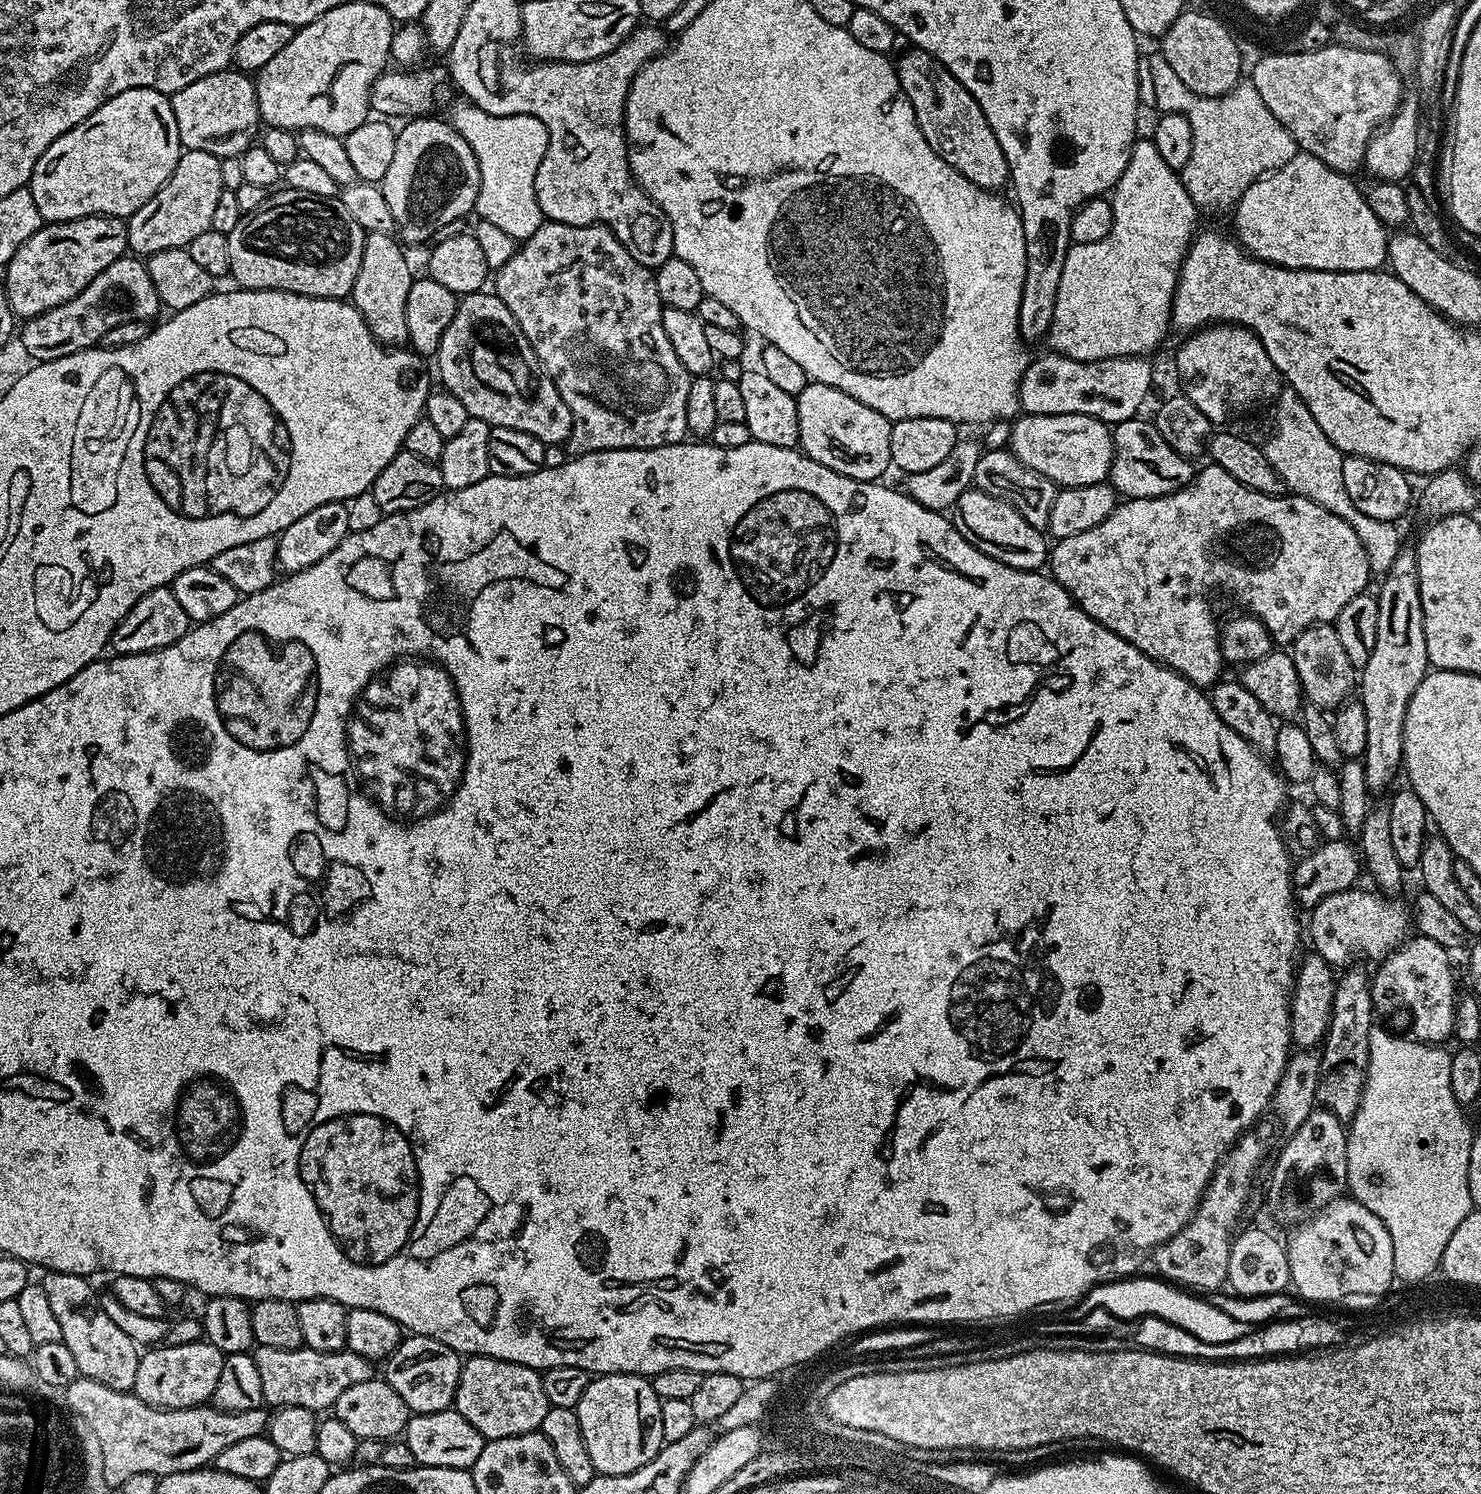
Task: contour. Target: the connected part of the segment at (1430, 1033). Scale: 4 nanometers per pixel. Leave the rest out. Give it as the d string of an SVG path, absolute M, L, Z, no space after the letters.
M1416 934L1379 961L1376 974L1371 977L1372 1002L1376 1010L1382 1008L1405 1008L1420 1027L1418 1039L1423 1044L1443 1045L1453 1039L1456 976L1448 965L1449 949L1438 946L1434 938Z

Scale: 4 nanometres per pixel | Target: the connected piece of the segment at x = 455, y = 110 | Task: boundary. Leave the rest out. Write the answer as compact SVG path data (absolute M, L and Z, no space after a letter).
M471 102L464 104L453 103L446 113L446 119L452 125L452 129L474 150L474 158L478 162L480 171L480 189L474 209L475 215L480 215L492 228L497 228L504 236L509 236L515 242L523 242L545 223L546 218L540 212L538 198L534 194L534 174L538 174L538 166L542 158L548 152L548 131L538 118L533 116L522 116L519 114L497 114L494 112L483 112Z

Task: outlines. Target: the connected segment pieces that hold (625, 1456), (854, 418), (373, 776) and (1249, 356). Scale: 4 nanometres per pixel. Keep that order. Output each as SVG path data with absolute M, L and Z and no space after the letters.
M617 1372L589 1379L575 1409L586 1454L590 1454L590 1462L594 1462L599 1475L630 1474L659 1454L665 1445L660 1401L654 1394L651 1379L642 1376Z
M810 382L797 394L799 447L805 456L843 476L855 480L879 481L892 464L892 424L878 410L862 406L850 394L834 386Z
M404 658L393 663L384 673L373 675L368 685L361 692L359 700L354 705L354 711L348 722L348 750L354 761L356 775L362 781L365 789L369 786L396 786L394 782L402 780L424 780L424 790L428 790L428 780L461 780L464 776L464 765L468 763L466 741L464 738L465 722L464 711L460 709L460 698L456 688L452 685L452 678L445 668L436 662L429 662L424 658Z
M1213 324L1207 328L1200 329L1199 332L1193 332L1187 337L1188 340L1176 352L1176 372L1180 375L1180 384L1183 395L1190 398L1190 402L1194 402L1194 406L1198 406L1198 410L1202 410L1202 414L1206 414L1206 418L1213 422L1219 420L1228 420L1231 416L1240 416L1243 412L1248 412L1251 408L1260 408L1263 404L1271 405L1276 397L1280 395L1282 387L1282 377L1279 370L1274 366L1274 362L1270 362L1270 354L1266 354L1266 350L1262 346L1262 342L1248 328L1243 328L1241 324Z

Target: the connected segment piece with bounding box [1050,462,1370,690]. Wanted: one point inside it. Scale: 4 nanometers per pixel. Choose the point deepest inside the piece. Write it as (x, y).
(1146, 573)

